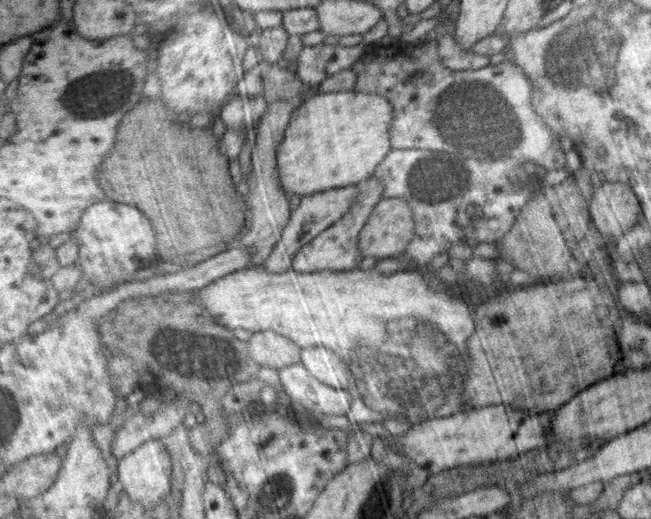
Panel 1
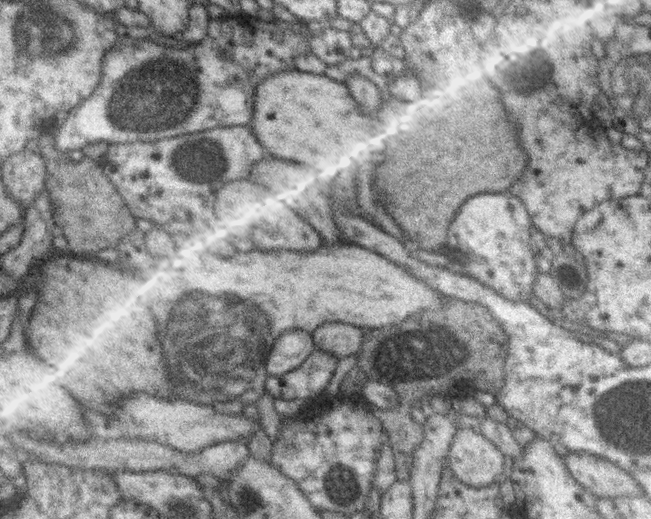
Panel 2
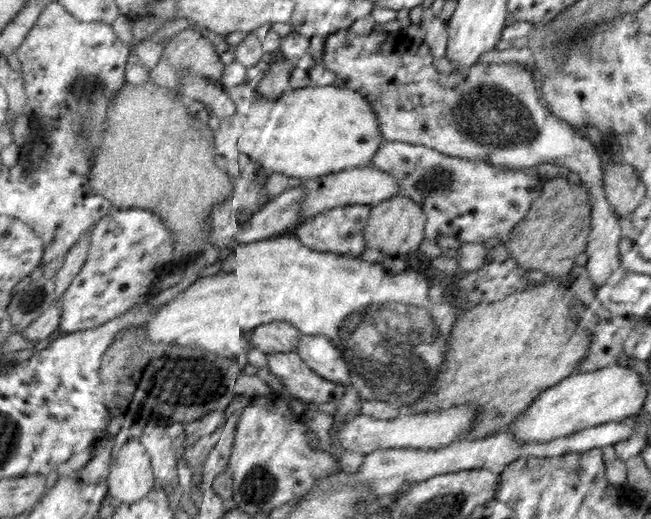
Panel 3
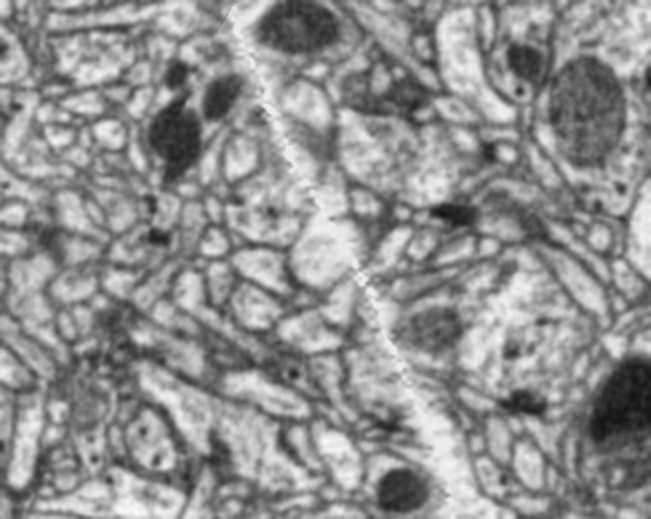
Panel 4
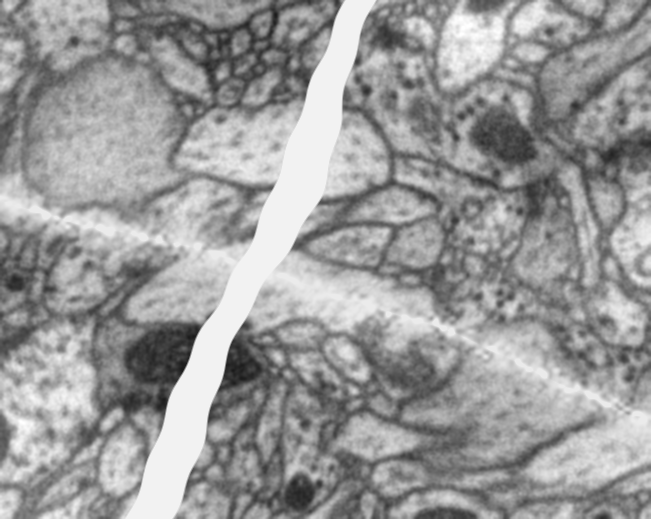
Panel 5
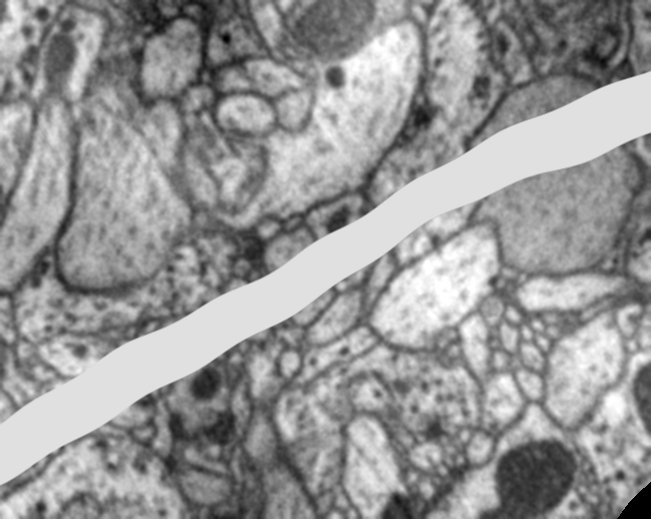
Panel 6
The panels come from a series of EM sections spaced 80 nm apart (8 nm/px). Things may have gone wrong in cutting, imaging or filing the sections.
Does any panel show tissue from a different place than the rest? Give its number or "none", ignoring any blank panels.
4

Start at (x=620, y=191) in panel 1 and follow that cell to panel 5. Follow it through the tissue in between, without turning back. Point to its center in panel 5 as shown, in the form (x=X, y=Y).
(x=606, y=200)

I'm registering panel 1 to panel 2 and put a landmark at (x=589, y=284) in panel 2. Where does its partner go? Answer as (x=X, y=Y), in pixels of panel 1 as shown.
(x=18, y=276)

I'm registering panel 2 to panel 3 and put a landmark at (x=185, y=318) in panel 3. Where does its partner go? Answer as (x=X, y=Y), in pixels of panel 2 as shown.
(x=422, y=294)

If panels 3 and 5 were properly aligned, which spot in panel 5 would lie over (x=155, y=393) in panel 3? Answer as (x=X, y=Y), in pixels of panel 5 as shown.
(x=151, y=370)

